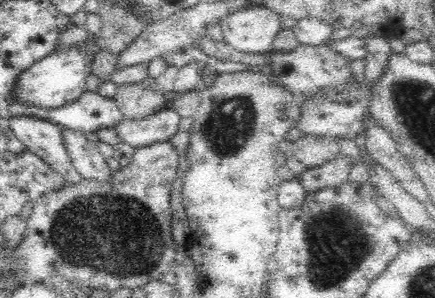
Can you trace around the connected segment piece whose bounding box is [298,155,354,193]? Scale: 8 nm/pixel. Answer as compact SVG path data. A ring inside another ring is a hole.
M339 155L334 160L319 167L308 167L298 179L308 193L318 192L323 188L338 186L349 180L349 170L354 166L351 158Z

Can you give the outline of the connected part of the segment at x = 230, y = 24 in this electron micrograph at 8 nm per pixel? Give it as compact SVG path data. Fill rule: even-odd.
M246 7L222 20L219 39L242 53L263 59L272 50L284 23L284 19L270 8Z

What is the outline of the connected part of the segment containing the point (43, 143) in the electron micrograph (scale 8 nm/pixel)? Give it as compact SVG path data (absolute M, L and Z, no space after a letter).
M20 116L8 120L8 127L28 151L36 153L64 176L66 185L82 182L84 178L70 160L59 125L36 117Z

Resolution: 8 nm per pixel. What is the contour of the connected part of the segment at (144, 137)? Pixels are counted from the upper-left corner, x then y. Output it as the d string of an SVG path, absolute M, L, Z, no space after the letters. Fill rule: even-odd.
M167 108L142 120L123 119L114 127L122 142L133 147L144 147L170 140L178 132L180 119L174 110Z

